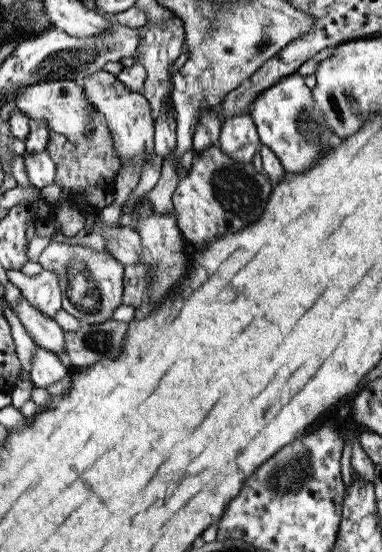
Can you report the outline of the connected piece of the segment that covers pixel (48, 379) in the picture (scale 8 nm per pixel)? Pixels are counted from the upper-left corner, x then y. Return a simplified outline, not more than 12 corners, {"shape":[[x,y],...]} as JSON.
{"shape":[[35,345],[31,382],[44,388],[68,377],[54,352]]}

